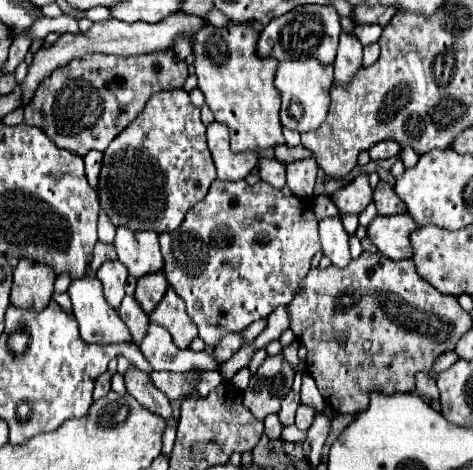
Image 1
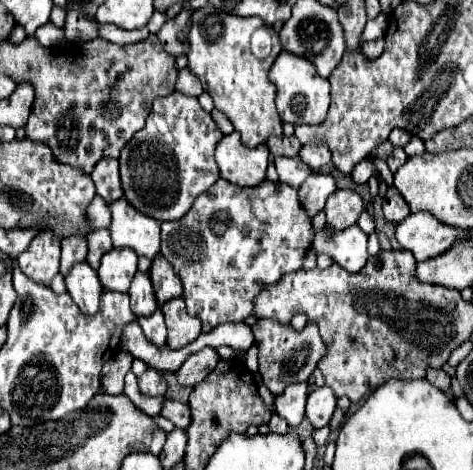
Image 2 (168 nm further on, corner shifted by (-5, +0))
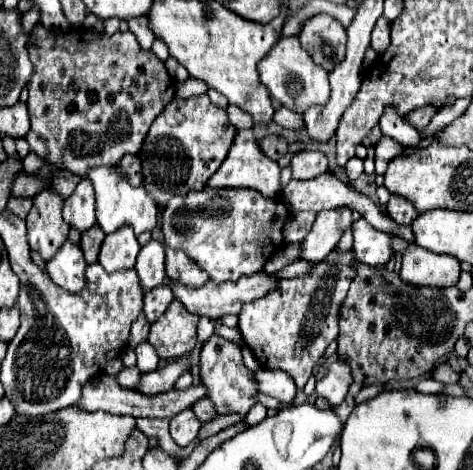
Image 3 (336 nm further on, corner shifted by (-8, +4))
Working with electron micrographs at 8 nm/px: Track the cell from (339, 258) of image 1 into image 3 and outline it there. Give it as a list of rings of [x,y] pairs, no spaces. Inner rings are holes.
[[[364,218],[356,220],[352,224],[352,252],[358,262],[364,262],[368,266],[384,266],[392,254],[390,236],[386,232],[374,230]]]

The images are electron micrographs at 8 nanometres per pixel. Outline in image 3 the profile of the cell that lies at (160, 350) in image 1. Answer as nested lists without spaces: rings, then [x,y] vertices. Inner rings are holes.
[[[166,284],[154,288],[152,292],[148,292],[144,296],[144,316],[148,318],[148,322],[156,322],[168,308],[168,304],[174,300],[172,290],[168,290]]]

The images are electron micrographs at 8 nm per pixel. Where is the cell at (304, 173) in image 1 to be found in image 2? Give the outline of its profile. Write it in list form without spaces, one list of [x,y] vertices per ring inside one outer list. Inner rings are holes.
[[[311,142],[311,144],[301,146],[299,156],[305,164],[309,164],[313,174],[319,174],[319,168],[331,162],[331,150],[325,142]]]

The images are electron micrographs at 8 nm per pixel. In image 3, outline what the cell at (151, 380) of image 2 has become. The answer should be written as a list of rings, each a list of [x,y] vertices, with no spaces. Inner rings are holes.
[[[124,368],[116,378],[118,378],[118,384],[124,386],[124,388],[136,388],[136,382],[140,380],[140,370],[138,368]]]

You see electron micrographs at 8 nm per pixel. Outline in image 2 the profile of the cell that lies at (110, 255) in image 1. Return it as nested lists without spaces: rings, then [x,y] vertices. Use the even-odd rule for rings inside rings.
[[[99,228],[99,230],[91,232],[91,234],[87,236],[87,244],[89,244],[87,264],[89,264],[93,270],[97,270],[101,256],[113,248],[111,238],[109,238],[109,232],[107,232],[105,228]]]

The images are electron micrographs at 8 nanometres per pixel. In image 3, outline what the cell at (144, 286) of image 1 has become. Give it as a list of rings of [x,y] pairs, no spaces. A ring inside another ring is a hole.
[[[166,248],[166,278],[172,282],[182,282],[184,286],[202,286],[206,282],[206,274],[180,250]]]

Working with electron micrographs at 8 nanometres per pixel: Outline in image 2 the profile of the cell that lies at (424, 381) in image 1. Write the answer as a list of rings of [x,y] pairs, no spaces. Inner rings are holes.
[[[429,368],[427,370],[427,380],[443,392],[447,392],[451,388],[451,376],[443,368]]]

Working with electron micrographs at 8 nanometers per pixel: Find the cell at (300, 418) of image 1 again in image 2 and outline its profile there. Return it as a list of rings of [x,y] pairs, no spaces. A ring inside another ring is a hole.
[[[329,386],[315,388],[307,398],[307,418],[311,420],[313,428],[327,426],[335,408],[337,408],[337,396]]]

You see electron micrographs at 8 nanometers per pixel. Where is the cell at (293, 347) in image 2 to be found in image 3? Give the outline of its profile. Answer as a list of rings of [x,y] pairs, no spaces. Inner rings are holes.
[[[330,252],[328,258],[318,262],[308,276],[280,280],[276,290],[244,306],[238,328],[254,358],[264,368],[284,370],[300,390],[304,388],[318,358],[324,354],[328,344],[338,338],[338,306],[346,298],[348,286],[354,278],[354,262],[356,258],[352,252]]]

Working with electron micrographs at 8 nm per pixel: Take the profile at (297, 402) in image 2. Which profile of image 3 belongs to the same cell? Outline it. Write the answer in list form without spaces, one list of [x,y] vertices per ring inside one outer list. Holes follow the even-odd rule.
[[[260,368],[254,376],[258,380],[258,390],[262,394],[268,394],[268,396],[280,400],[284,406],[292,406],[298,388],[292,382],[292,378],[288,378],[288,374],[284,374],[282,370]]]

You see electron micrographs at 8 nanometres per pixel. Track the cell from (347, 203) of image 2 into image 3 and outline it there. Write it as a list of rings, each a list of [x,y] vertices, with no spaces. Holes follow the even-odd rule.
[[[348,206],[326,210],[316,216],[310,234],[302,240],[302,260],[320,262],[330,250],[334,250],[342,234],[352,226],[352,210]]]

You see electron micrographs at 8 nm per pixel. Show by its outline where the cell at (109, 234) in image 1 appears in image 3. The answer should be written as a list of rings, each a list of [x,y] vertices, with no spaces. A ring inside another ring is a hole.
[[[82,178],[74,194],[64,200],[62,218],[80,232],[96,224],[96,196],[92,190],[92,182],[88,182],[88,178]]]

